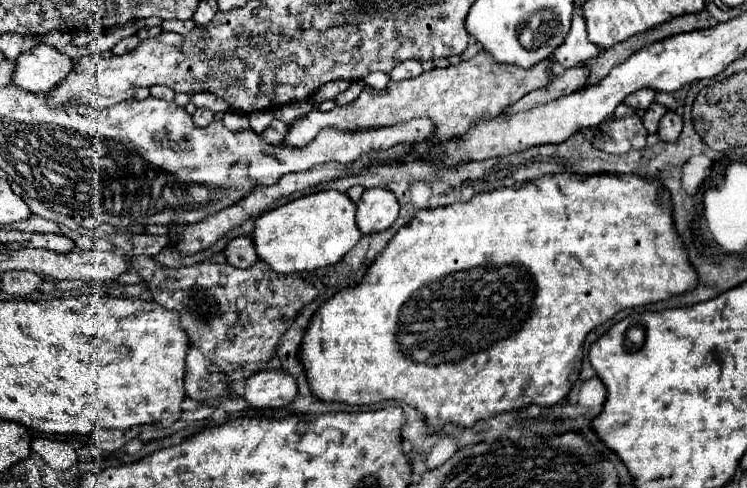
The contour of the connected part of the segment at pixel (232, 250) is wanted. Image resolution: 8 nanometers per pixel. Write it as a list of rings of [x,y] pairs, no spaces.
[[[237,236],[229,240],[223,254],[227,258],[227,264],[235,268],[251,268],[257,262],[257,254],[255,254],[251,236]]]

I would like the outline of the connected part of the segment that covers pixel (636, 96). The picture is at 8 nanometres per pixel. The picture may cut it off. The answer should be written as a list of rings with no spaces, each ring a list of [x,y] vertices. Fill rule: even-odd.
[[[643,88],[643,90],[637,90],[637,92],[629,94],[629,96],[625,98],[625,104],[633,106],[633,108],[637,108],[637,110],[647,110],[647,108],[651,106],[653,98],[655,98],[655,92],[649,90],[649,88]]]

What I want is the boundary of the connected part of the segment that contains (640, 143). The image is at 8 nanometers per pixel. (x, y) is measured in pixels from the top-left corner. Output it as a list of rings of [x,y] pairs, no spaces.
[[[637,114],[613,118],[593,132],[593,146],[597,150],[609,154],[625,154],[631,150],[641,150],[647,146],[645,142],[647,130]]]

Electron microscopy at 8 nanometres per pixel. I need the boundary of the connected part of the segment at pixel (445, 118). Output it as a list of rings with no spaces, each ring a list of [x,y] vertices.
[[[481,50],[473,58],[459,62],[459,66],[447,68],[433,68],[423,72],[417,78],[409,78],[403,82],[389,82],[385,90],[375,90],[365,86],[363,92],[355,102],[349,106],[335,106],[329,112],[313,110],[309,116],[295,120],[289,126],[289,134],[283,144],[307,144],[311,142],[323,128],[335,126],[345,130],[357,128],[379,128],[379,126],[393,126],[413,118],[431,118],[437,124],[439,140],[449,140],[449,136],[457,136],[465,132],[473,122],[481,116],[497,116],[517,100],[521,100],[531,90],[537,90],[551,82],[551,66],[553,60],[541,60],[529,70],[523,70],[515,64],[499,64],[491,52]]]

